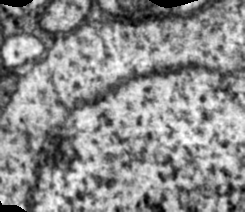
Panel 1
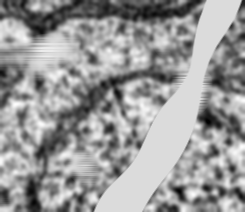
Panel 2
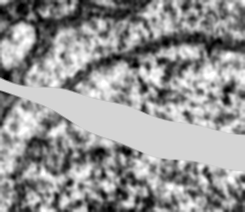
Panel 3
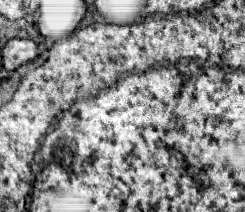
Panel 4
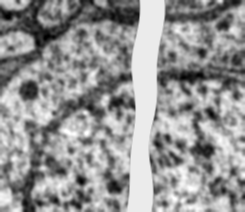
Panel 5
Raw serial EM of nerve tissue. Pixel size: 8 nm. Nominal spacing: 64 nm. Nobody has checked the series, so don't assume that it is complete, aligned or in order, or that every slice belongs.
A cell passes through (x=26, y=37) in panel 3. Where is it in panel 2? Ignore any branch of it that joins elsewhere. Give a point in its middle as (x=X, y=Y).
(x=9, y=33)

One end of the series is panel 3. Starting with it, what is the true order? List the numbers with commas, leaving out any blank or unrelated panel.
3, 4, 1, 5, 2

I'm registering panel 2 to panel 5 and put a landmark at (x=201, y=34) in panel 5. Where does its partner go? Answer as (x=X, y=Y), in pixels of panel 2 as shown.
(x=179, y=29)

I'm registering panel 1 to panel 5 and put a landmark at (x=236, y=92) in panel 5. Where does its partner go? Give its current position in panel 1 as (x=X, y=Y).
(x=229, y=91)

